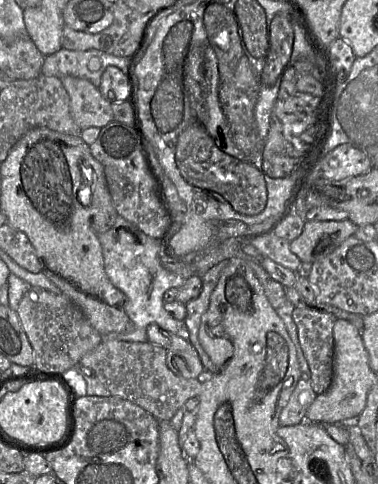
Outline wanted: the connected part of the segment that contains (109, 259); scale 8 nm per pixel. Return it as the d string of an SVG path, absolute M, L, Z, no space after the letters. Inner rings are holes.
M130 224L130 230L137 234L143 241L143 252L137 250L107 248L107 254L103 254L104 269L111 283L121 290L126 296L125 313L133 323L133 330L107 335L104 338L115 338L127 342L146 342L146 328L155 323L164 330L177 334L182 328L182 321L174 319L165 309L164 293L171 288L180 288L186 279L168 271L161 263L161 249L163 240L150 237Z

